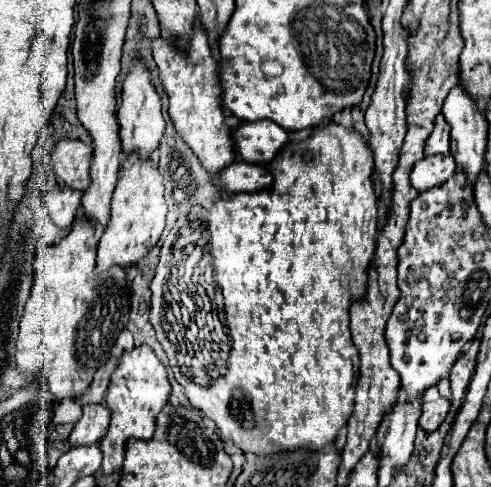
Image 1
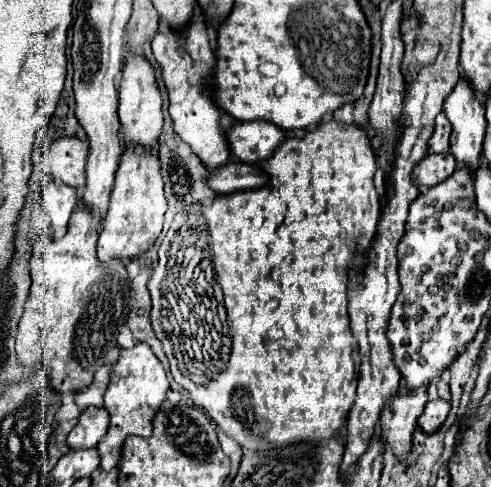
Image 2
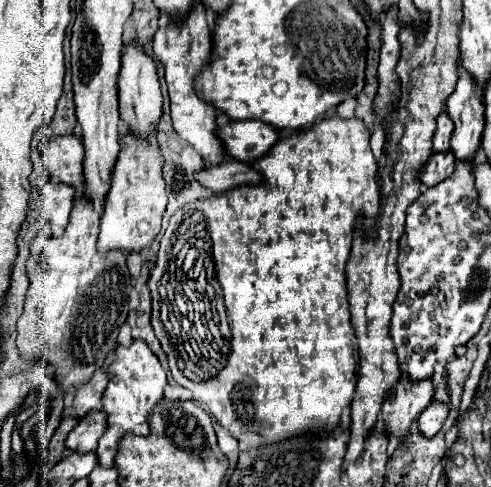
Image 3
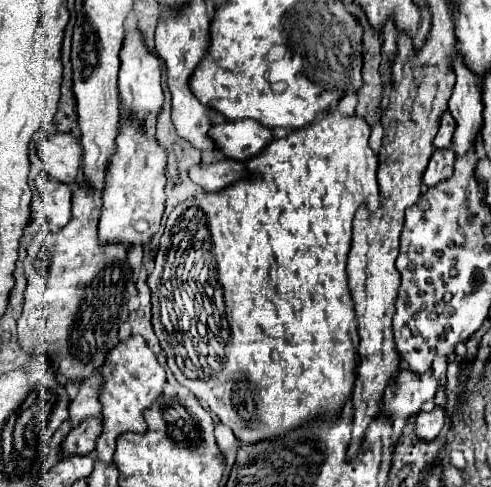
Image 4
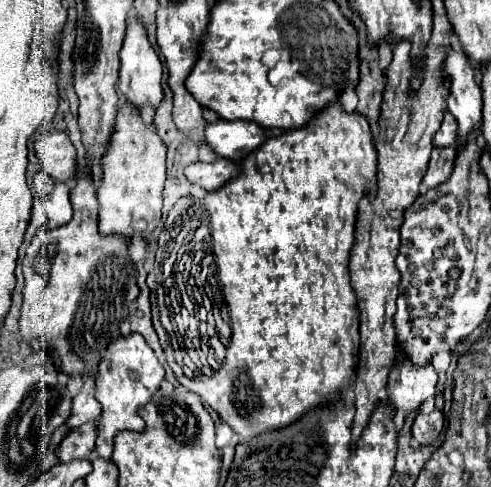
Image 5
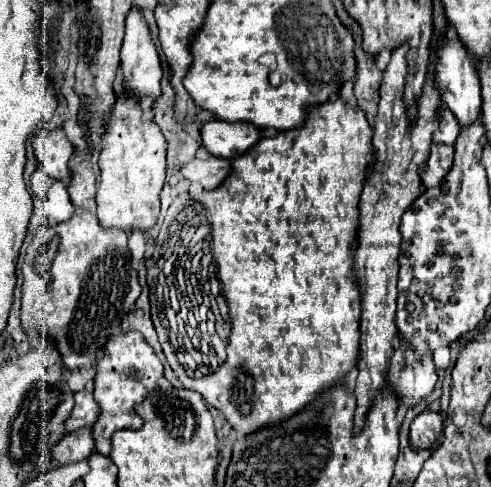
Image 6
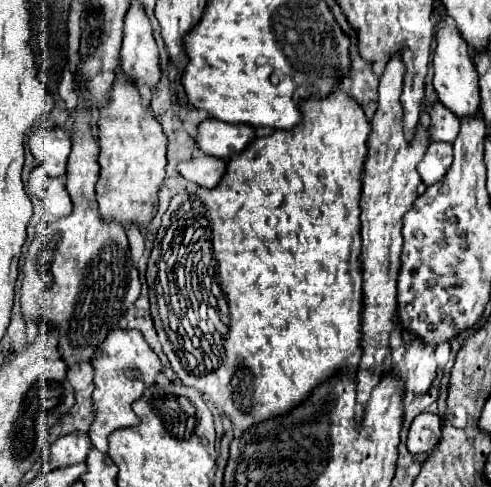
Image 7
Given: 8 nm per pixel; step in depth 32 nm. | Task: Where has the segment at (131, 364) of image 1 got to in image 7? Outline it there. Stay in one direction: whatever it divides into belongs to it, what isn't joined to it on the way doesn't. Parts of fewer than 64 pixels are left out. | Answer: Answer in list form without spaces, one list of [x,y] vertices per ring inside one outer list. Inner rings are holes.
[[[114,328],[108,332],[104,344],[98,348],[98,356],[92,358],[94,366],[94,392],[92,392],[92,408],[94,408],[94,420],[90,424],[90,440],[100,450],[108,450],[108,436],[116,428],[128,428],[136,426],[140,420],[132,412],[132,402],[142,396],[146,388],[150,388],[156,380],[156,374],[162,370],[160,358],[154,354],[154,350],[146,344],[144,336],[134,328]]]

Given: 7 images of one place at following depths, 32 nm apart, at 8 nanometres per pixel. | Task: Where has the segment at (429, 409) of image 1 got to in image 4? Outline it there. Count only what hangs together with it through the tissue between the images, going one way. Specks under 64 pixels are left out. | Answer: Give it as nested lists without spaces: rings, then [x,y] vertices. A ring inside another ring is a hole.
[[[434,408],[432,412],[420,412],[416,416],[416,438],[418,440],[434,440],[446,420],[446,412],[444,408]]]

